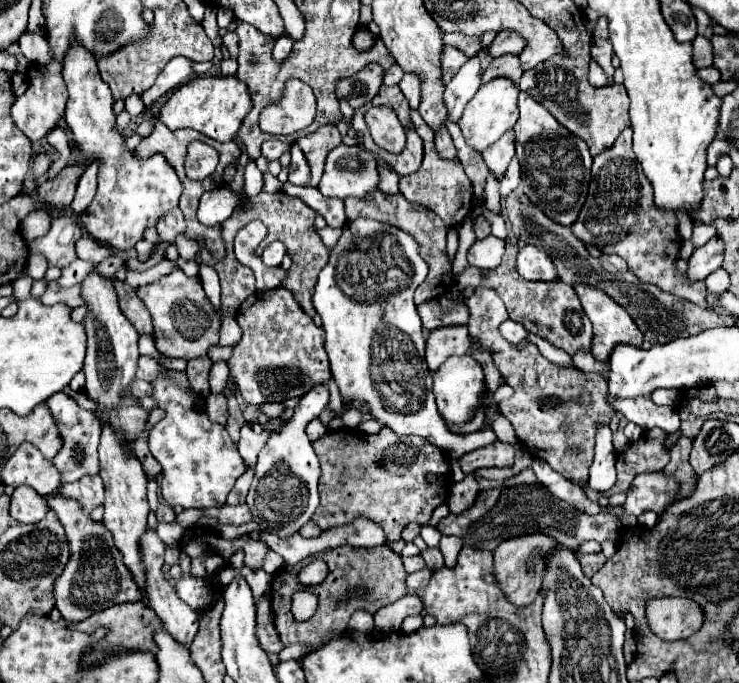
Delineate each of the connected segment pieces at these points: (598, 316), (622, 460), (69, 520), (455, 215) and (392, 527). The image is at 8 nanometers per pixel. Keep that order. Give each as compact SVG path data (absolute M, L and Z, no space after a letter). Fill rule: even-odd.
M574 285L576 295L582 301L582 309L586 311L588 319L594 325L594 337L592 337L592 355L600 363L608 363L610 349L614 345L626 343L634 347L642 347L642 333L638 331L632 317L620 307L614 305L614 301L588 285Z
M658 427L644 431L644 435L630 445L628 453L618 455L618 463L616 463L618 481L616 481L616 485L610 491L606 491L604 495L588 489L588 485L586 485L584 491L586 491L588 499L590 501L598 501L600 497L626 493L630 483L632 483L632 479L634 479L634 475L646 473L646 471L664 469L668 459L670 459L670 451L666 447L666 439L668 439L668 433L658 429Z
M50 493L44 499L64 525L70 545L70 561L64 573L54 583L56 607L62 617L70 623L78 623L112 605L140 601L142 591L138 589L134 577L130 577L126 565L122 565L122 553L118 553L118 547L114 545L112 533L106 529L106 525L92 521L90 515L82 513L82 505L78 505L78 501L62 497L62 493Z
M410 111L412 123L416 127L416 133L422 137L424 141L424 161L422 167L412 173L412 175L404 175L400 177L400 193L412 201L412 203L420 203L426 209L434 211L446 227L458 227L466 215L472 213L476 197L474 197L474 187L472 181L466 177L462 163L458 159L442 159L434 147L434 131L426 125L426 121L418 115L418 111Z
M344 427L340 431L328 431L324 437L312 441L312 447L322 467L322 475L318 483L320 507L316 509L312 521L324 531L334 529L334 527L344 527L358 517L366 517L384 529L384 535L388 541L396 541L400 539L400 533L408 523L430 525L432 511L440 503L448 501L450 485L452 485L450 461L446 453L442 453L442 449L430 445L422 437L416 437L416 435L400 437L392 433L388 427L382 427L378 435L366 435L358 429ZM428 473L434 473L436 481L428 481L426 479Z

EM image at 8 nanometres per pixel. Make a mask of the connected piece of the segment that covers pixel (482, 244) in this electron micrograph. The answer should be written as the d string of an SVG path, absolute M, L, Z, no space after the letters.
M490 235L484 237L482 241L476 241L468 249L468 263L478 267L478 269L494 269L500 265L500 259L504 255L504 241Z

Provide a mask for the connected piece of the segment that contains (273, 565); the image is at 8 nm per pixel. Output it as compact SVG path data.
M270 549L270 551L266 553L266 561L264 561L262 569L264 569L268 575L274 575L282 565L284 565L284 559L282 559L278 553L274 553L274 551Z

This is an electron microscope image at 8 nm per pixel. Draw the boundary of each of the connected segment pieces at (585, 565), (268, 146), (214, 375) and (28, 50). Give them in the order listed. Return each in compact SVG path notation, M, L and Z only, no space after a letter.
M590 553L590 555L580 555L580 565L586 577L592 577L602 565L606 563L604 553Z
M272 139L272 141L266 141L264 145L262 145L262 155L268 159L268 161L272 161L272 159L280 159L286 151L290 151L290 143L286 143L286 141L280 141L280 139Z
M216 361L212 365L212 371L210 371L210 387L212 387L212 393L222 393L224 387L226 387L226 379L228 379L226 361Z
M26 31L18 39L18 45L28 61L32 61L32 63L48 63L50 61L50 47L48 47L44 35Z

